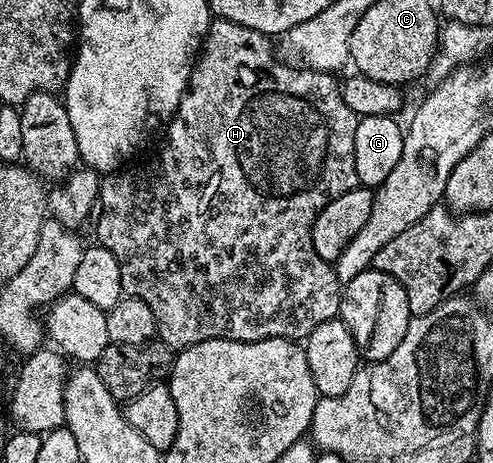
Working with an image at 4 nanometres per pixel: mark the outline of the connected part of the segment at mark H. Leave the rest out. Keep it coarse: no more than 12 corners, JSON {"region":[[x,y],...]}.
{"region":[[216,18],[95,241],[173,352],[340,312],[335,73]]}

